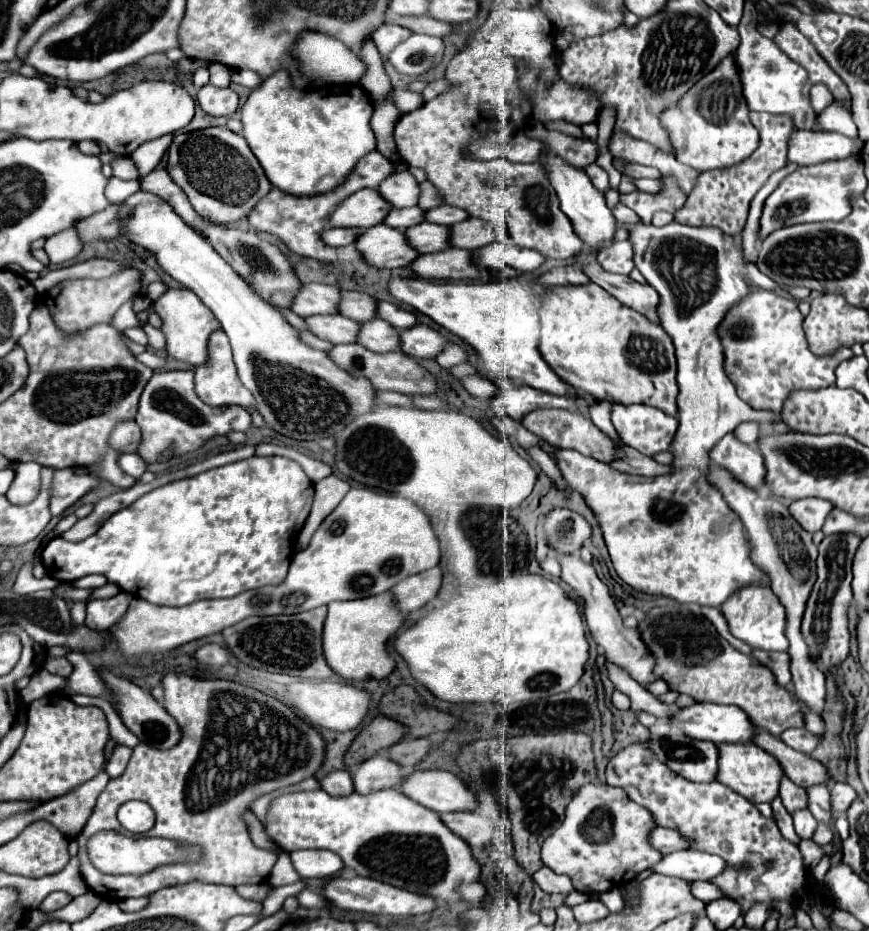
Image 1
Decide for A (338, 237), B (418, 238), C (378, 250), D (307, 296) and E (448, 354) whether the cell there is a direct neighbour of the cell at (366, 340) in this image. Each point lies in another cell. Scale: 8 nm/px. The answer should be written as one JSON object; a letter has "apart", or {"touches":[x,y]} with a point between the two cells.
{"A":"apart","B":"apart","C":"apart","D":"apart","E":"apart"}

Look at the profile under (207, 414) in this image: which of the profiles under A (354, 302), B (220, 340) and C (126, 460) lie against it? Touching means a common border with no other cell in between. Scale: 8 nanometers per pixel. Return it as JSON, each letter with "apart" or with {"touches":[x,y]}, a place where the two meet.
{"A":"apart","B":{"touches":[212,405]},"C":{"touches":[143,459]}}

